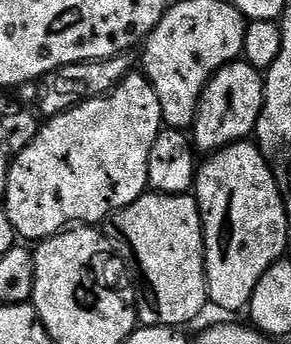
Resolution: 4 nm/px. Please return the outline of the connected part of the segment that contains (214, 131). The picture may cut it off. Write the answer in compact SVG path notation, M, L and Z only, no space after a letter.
M246 62L227 64L207 83L193 125L193 143L200 153L220 152L254 133L265 99L265 76Z

